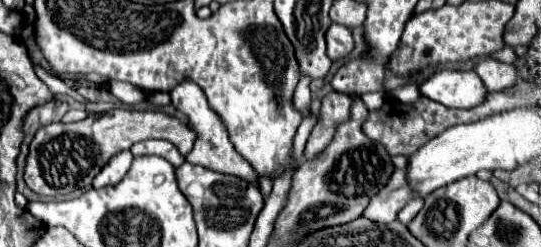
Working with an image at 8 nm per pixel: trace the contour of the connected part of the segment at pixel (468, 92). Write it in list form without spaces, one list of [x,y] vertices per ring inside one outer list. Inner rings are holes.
[[[437,70],[419,86],[421,96],[447,108],[473,108],[485,100],[485,86],[473,70]]]

